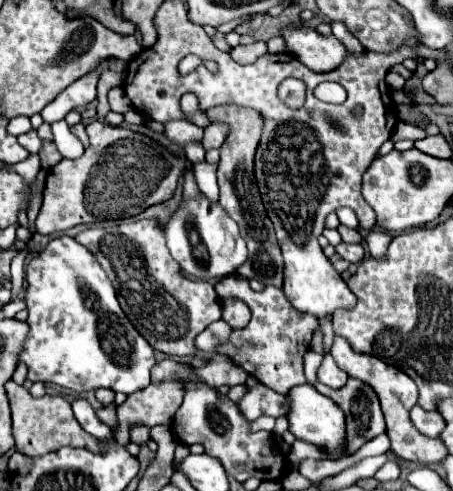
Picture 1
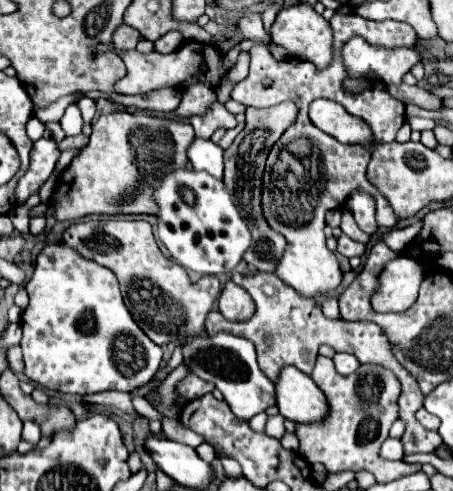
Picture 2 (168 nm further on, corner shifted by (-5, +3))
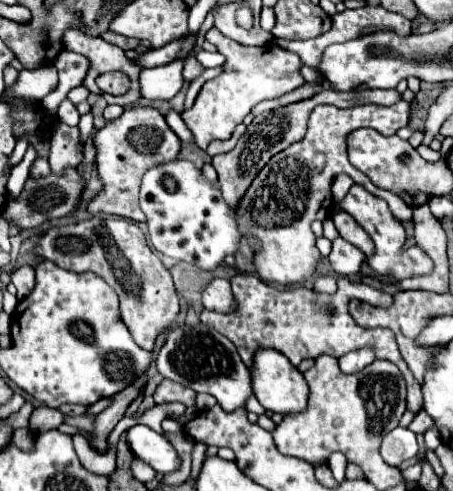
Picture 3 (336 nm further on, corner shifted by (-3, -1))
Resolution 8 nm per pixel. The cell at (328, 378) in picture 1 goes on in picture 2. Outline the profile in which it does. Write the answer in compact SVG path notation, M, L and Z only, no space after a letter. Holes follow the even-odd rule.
M335 354L333 362L335 362L335 370L341 376L349 376L359 368L359 362L357 362L357 358L353 354Z

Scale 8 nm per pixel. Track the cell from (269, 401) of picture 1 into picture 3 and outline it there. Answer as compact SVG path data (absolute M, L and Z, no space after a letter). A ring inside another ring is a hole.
M197 324L197 326L175 326L167 334L167 342L157 354L157 370L163 378L179 382L195 392L207 392L217 398L217 402L227 410L237 410L245 406L251 392L251 374L243 364L231 340L219 334L215 328Z

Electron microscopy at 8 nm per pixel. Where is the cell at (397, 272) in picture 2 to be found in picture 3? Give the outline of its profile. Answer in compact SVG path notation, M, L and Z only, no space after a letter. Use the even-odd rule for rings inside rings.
M239 272L231 278L231 288L233 288L237 308L227 314L203 310L201 322L213 326L217 332L227 336L235 344L241 360L249 368L251 368L255 350L267 348L267 346L283 352L293 366L299 366L299 362L305 358L317 358L321 354L333 354L339 358L351 350L357 350L363 346L373 346L375 354L379 358L393 362L403 372L403 376L407 380L407 408L413 412L421 410L421 406L423 406L421 384L415 380L409 366L401 358L401 352L397 348L393 332L385 330L385 328L361 328L351 318L351 314L347 310L347 306L353 298L365 300L375 306L387 306L387 304L391 304L391 294L371 288L363 282L353 282L345 276L337 278L335 294L319 294L319 292L303 288L303 286L279 290L279 288L273 288L271 284L265 284L259 276L243 274L243 272Z

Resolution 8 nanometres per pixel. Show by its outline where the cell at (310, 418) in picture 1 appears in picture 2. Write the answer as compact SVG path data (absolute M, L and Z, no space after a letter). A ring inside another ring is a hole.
M289 366L281 370L277 388L277 408L281 416L299 424L323 422L329 416L329 404L311 376Z

